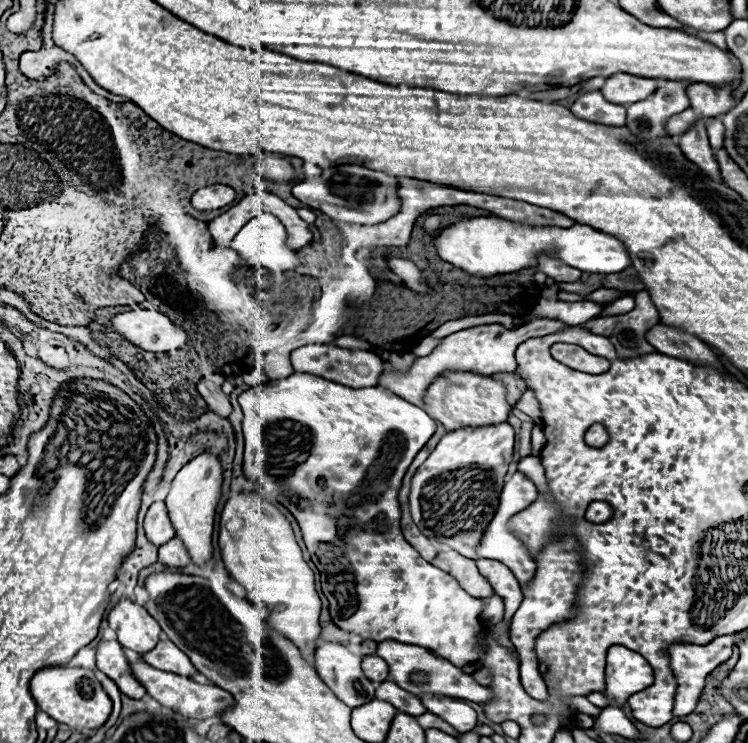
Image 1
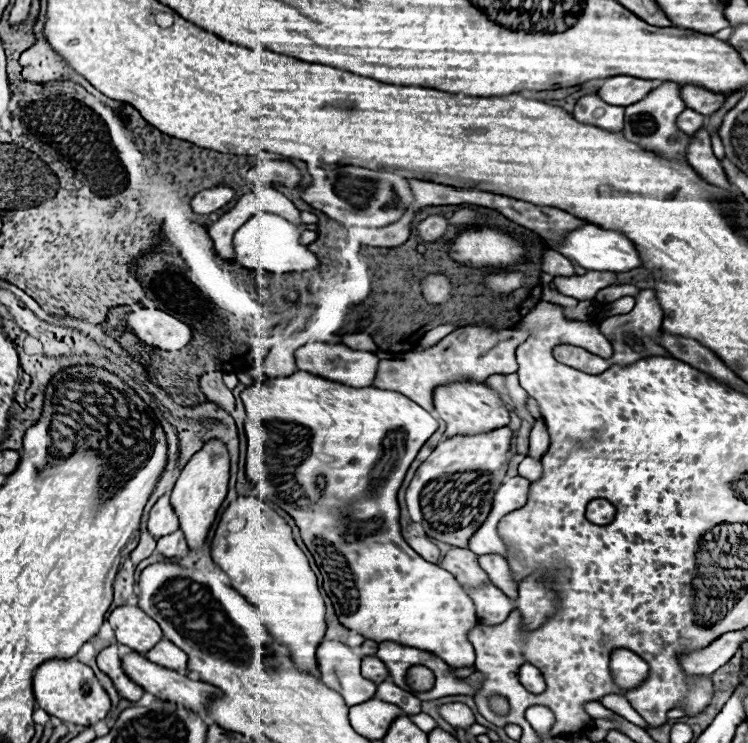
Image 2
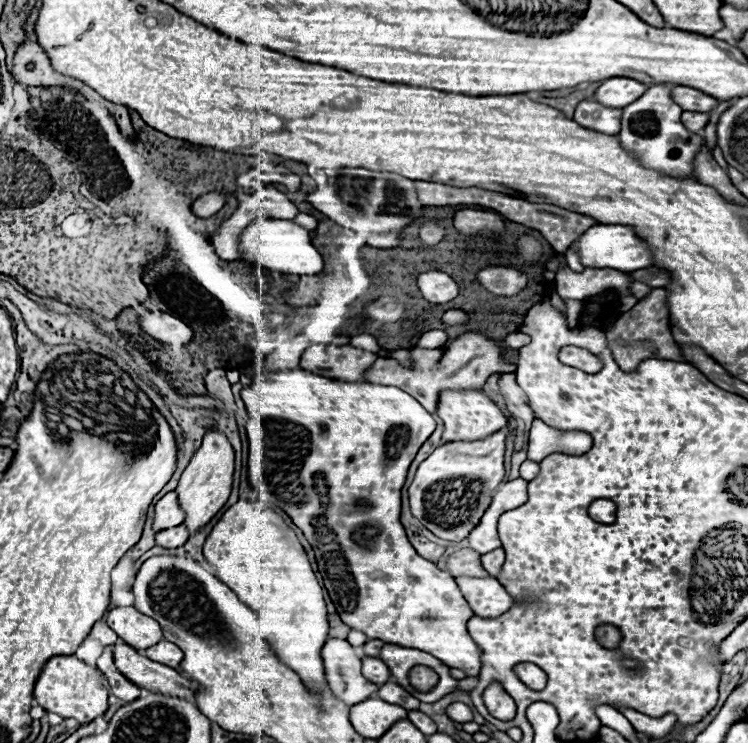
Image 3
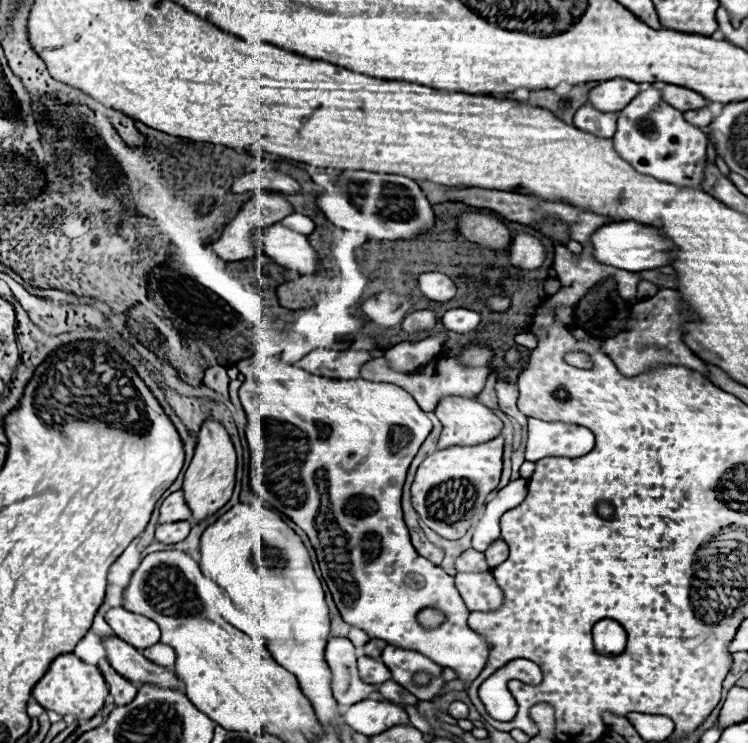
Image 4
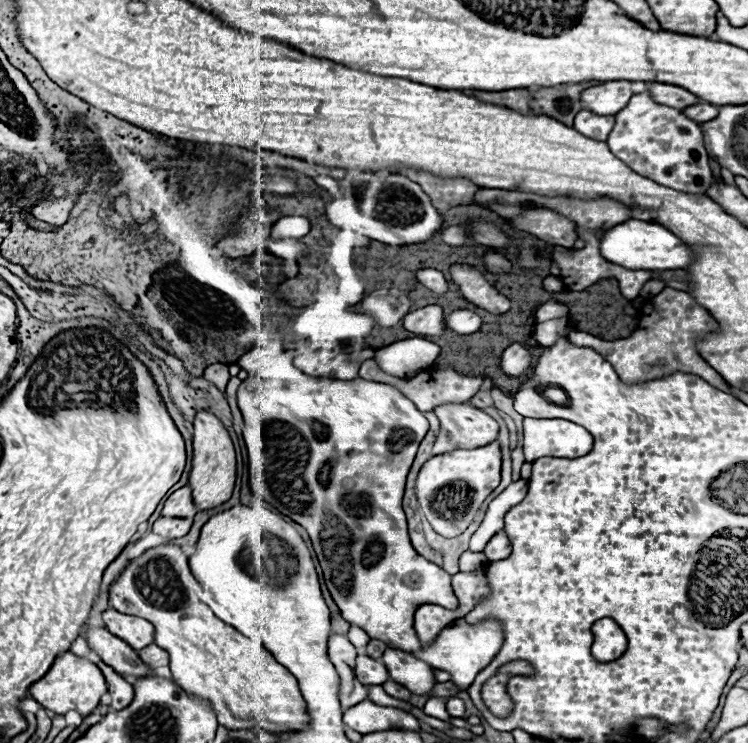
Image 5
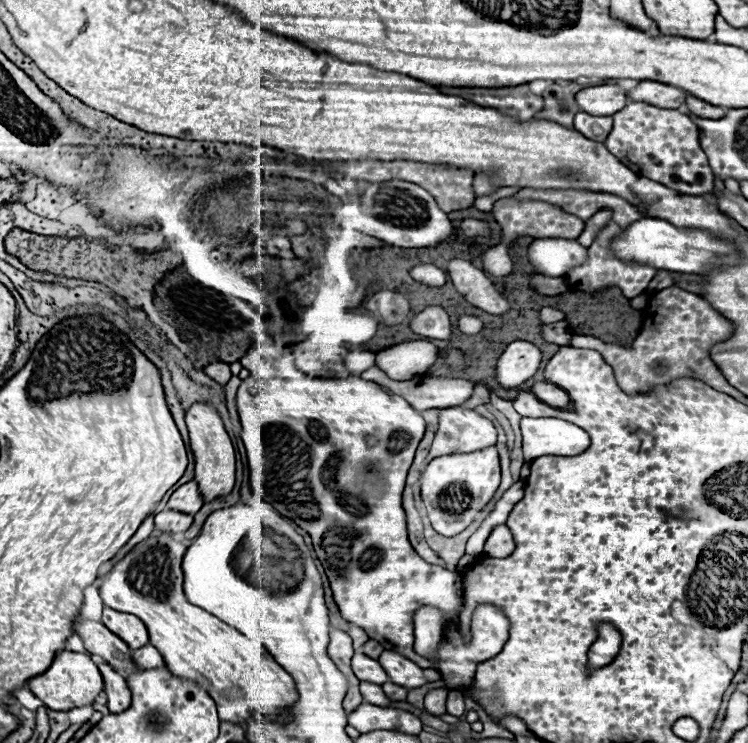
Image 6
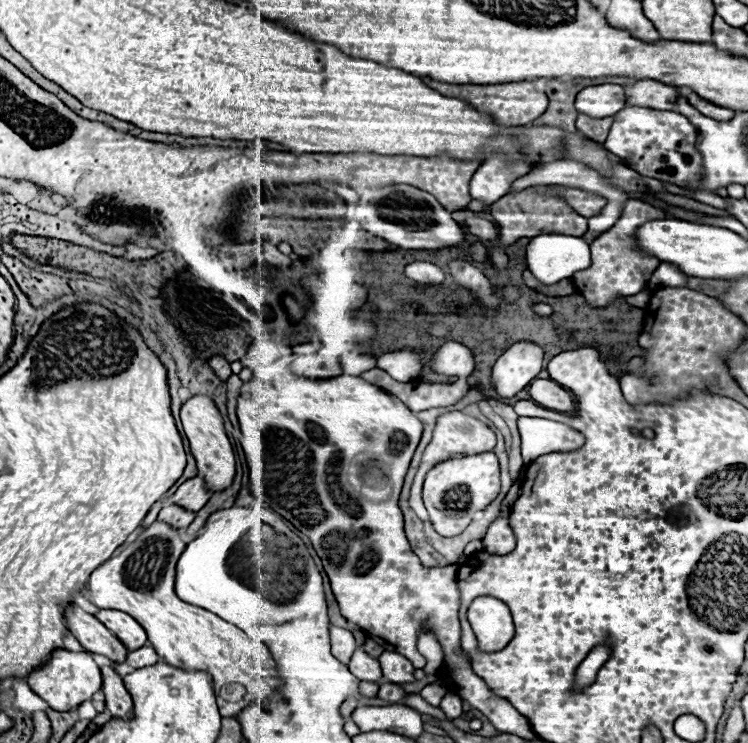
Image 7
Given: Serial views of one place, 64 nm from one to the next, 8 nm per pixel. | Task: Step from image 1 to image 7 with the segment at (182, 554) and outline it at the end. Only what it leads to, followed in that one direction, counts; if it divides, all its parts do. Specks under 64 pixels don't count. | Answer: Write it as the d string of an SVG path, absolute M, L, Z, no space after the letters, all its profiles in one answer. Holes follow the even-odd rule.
M164 506L160 510L160 514L158 514L158 520L170 524L176 530L184 530L194 520L194 512L188 512L184 508L180 508L180 506Z

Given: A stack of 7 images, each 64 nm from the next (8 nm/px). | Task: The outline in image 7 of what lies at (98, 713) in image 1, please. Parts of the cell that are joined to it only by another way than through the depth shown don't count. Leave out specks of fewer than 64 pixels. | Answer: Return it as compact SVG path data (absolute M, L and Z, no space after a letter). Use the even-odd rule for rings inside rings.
M54 650L50 660L44 666L36 668L36 672L32 672L26 682L44 702L48 702L52 710L72 710L82 702L90 700L92 694L102 688L100 668L92 660L92 654L70 650Z

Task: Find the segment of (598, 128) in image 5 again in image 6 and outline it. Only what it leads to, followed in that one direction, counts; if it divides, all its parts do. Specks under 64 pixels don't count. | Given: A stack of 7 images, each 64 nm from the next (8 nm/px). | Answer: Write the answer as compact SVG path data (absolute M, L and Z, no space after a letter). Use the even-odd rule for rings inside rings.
M578 112L574 118L574 129L582 132L584 136L596 140L596 142L604 142L610 130L612 130L612 116L590 116L585 112Z

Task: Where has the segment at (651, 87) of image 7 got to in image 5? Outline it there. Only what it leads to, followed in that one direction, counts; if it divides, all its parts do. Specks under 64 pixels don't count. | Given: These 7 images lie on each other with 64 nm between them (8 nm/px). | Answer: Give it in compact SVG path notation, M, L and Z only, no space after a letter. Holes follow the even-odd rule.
M650 82L648 90L650 90L652 98L658 104L672 106L672 108L678 108L678 110L684 110L688 106L700 104L700 98L696 98L692 92L688 92L688 90L680 88L680 86L662 86L658 82Z

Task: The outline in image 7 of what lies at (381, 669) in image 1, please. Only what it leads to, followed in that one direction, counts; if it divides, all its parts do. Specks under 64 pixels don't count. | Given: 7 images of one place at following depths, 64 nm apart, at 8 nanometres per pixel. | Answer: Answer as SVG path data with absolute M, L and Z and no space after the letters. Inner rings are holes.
M356 650L350 658L350 664L348 664L350 672L358 678L358 680L368 680L368 682L378 682L382 678L382 670L380 670L380 664L378 660L370 658L366 652L362 650Z

